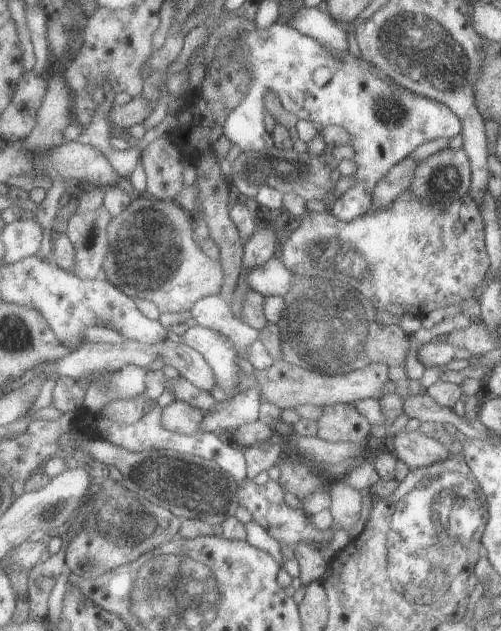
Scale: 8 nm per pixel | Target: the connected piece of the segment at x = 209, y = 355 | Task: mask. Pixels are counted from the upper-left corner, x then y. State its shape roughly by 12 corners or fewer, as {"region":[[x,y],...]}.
{"region":[[192,326],[182,343],[201,353],[226,405],[238,394],[237,347],[219,331]]}

